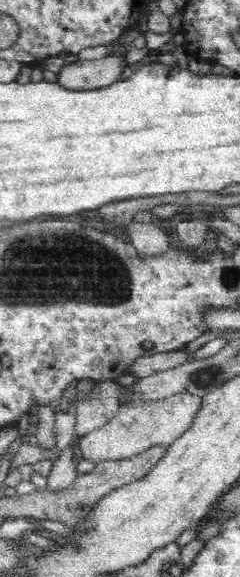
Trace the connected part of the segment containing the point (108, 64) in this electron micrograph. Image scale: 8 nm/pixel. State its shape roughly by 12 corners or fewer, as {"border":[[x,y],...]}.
{"border":[[124,55],[68,64],[58,83],[74,90],[108,87],[130,65]]}

